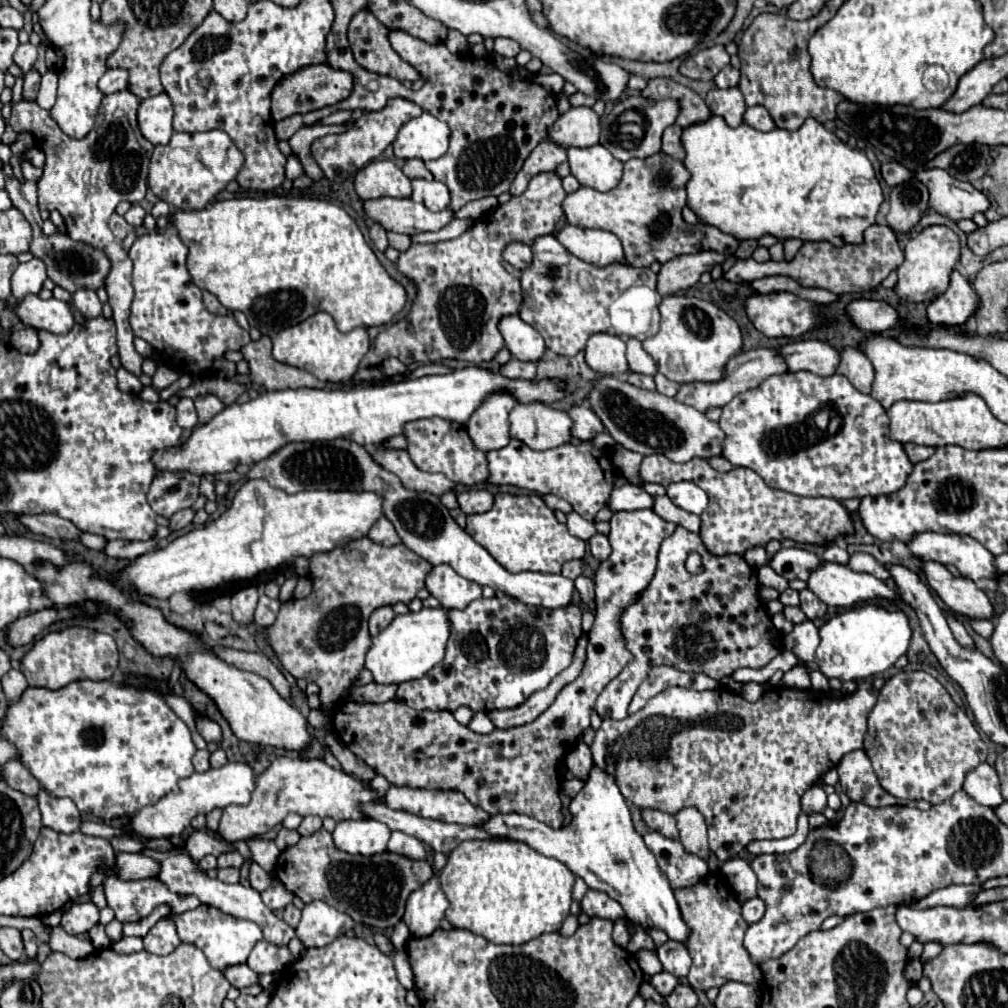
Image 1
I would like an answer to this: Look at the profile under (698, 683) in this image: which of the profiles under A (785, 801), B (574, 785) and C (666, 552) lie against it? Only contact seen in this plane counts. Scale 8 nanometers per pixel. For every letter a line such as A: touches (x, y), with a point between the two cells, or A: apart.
A: touches (669, 687)
B: apart
C: touches (673, 666)

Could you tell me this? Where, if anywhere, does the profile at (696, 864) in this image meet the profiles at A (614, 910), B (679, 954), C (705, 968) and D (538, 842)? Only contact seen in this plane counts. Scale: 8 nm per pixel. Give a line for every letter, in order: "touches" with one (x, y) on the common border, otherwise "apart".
A: apart
B: apart
C: touches (694, 884)
D: touches (658, 863)

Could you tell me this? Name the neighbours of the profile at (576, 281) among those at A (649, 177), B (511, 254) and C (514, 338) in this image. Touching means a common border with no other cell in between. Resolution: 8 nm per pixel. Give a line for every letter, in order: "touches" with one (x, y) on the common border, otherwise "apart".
A: touches (635, 266)
B: touches (529, 261)
C: touches (534, 329)

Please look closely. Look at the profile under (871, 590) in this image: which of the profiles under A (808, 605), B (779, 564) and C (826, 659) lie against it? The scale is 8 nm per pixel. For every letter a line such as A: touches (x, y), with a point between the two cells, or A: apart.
A: touches (818, 597)
B: touches (813, 569)
C: touches (856, 605)

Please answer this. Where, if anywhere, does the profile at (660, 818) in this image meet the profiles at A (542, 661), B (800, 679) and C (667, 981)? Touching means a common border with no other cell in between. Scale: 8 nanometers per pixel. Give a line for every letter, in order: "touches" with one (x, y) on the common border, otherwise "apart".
A: apart
B: apart
C: apart

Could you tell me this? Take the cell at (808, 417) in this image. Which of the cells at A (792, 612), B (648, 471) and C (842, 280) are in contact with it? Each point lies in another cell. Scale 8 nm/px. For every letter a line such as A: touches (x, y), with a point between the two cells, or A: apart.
A: apart
B: touches (783, 489)
C: apart

